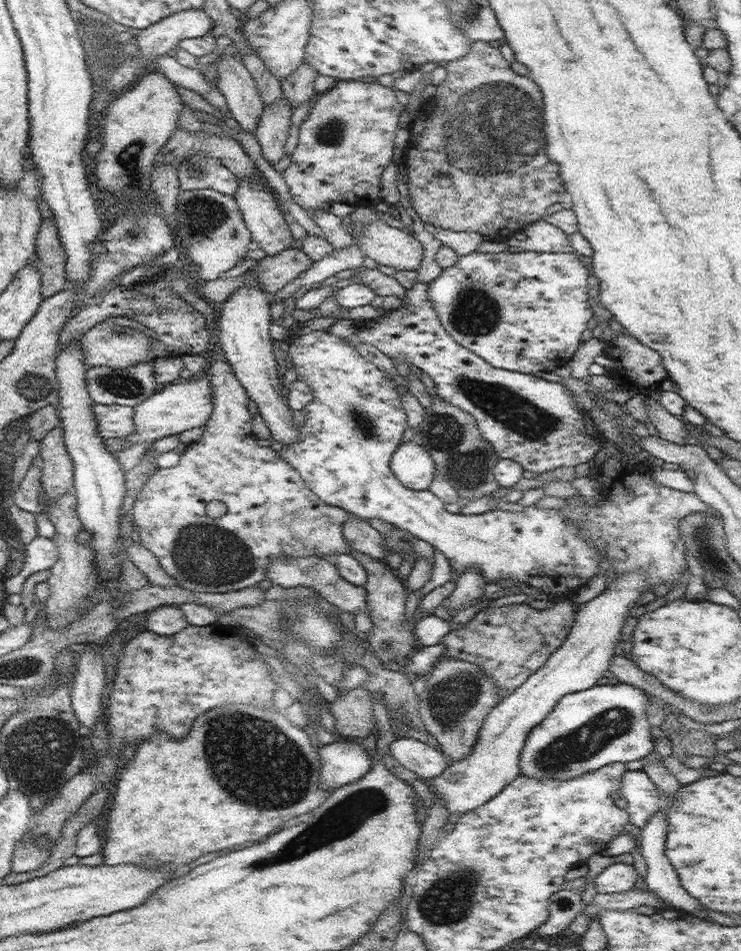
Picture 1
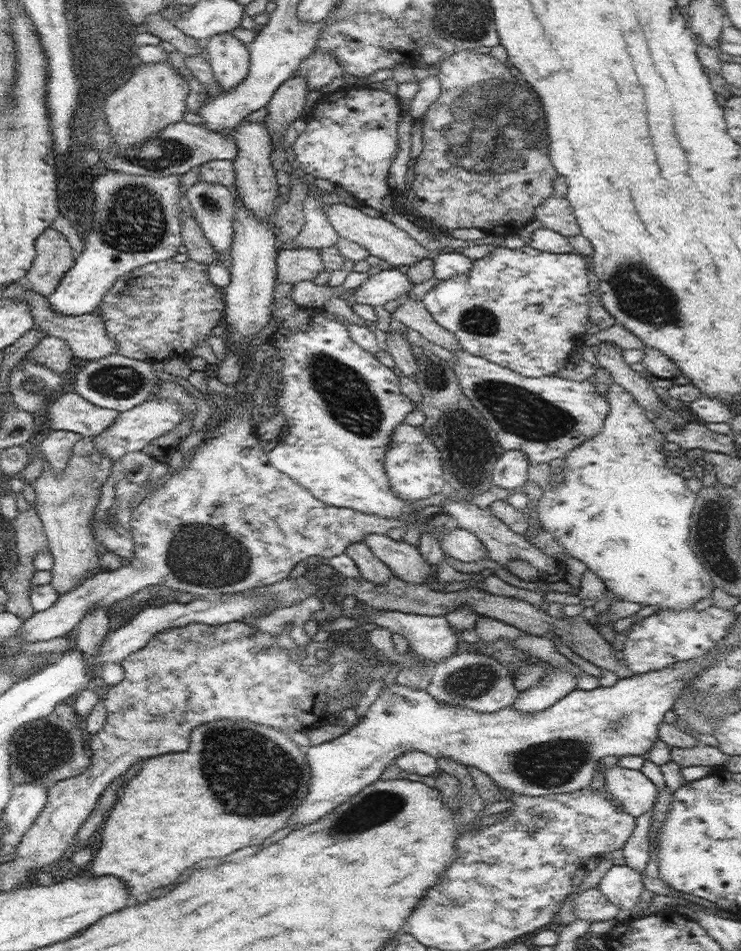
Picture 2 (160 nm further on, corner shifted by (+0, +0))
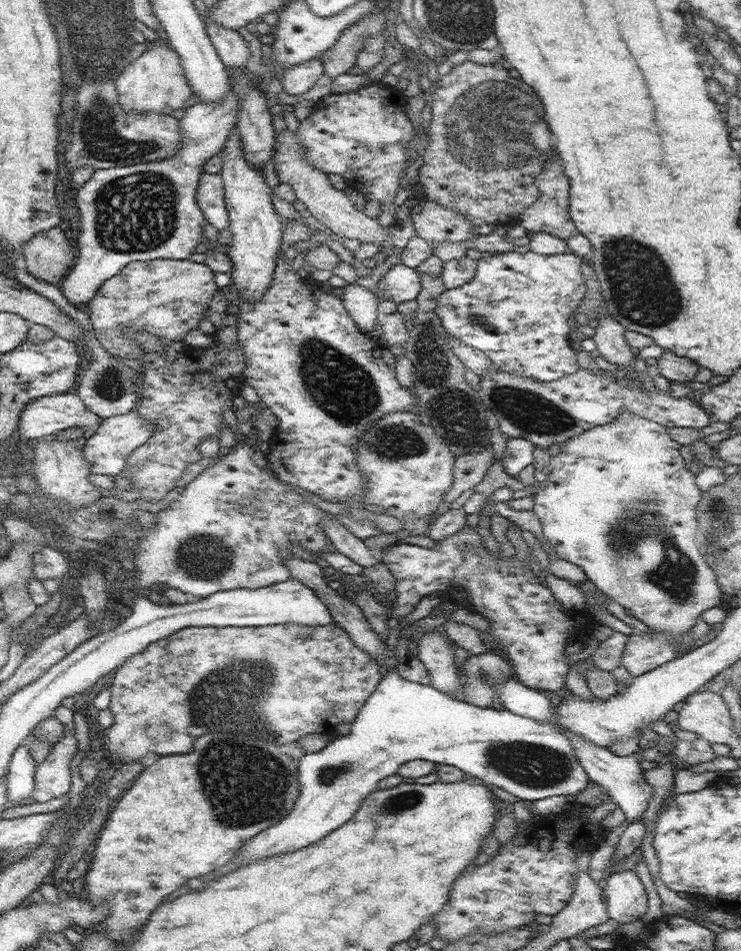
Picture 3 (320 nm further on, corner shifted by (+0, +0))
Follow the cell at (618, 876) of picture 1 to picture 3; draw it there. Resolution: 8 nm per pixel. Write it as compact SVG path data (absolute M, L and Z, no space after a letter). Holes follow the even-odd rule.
M632 870L607 873L607 885L603 889L603 896L606 898L607 910L610 919L618 923L632 923L636 920L649 920L648 917L648 894L641 879Z

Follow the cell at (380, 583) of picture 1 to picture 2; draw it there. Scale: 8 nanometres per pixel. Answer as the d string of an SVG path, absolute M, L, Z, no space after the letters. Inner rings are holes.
M364 542L349 544L345 553L353 558L359 568L360 578L373 582L375 585L383 585L388 582L389 576L393 575L390 567L382 562Z

